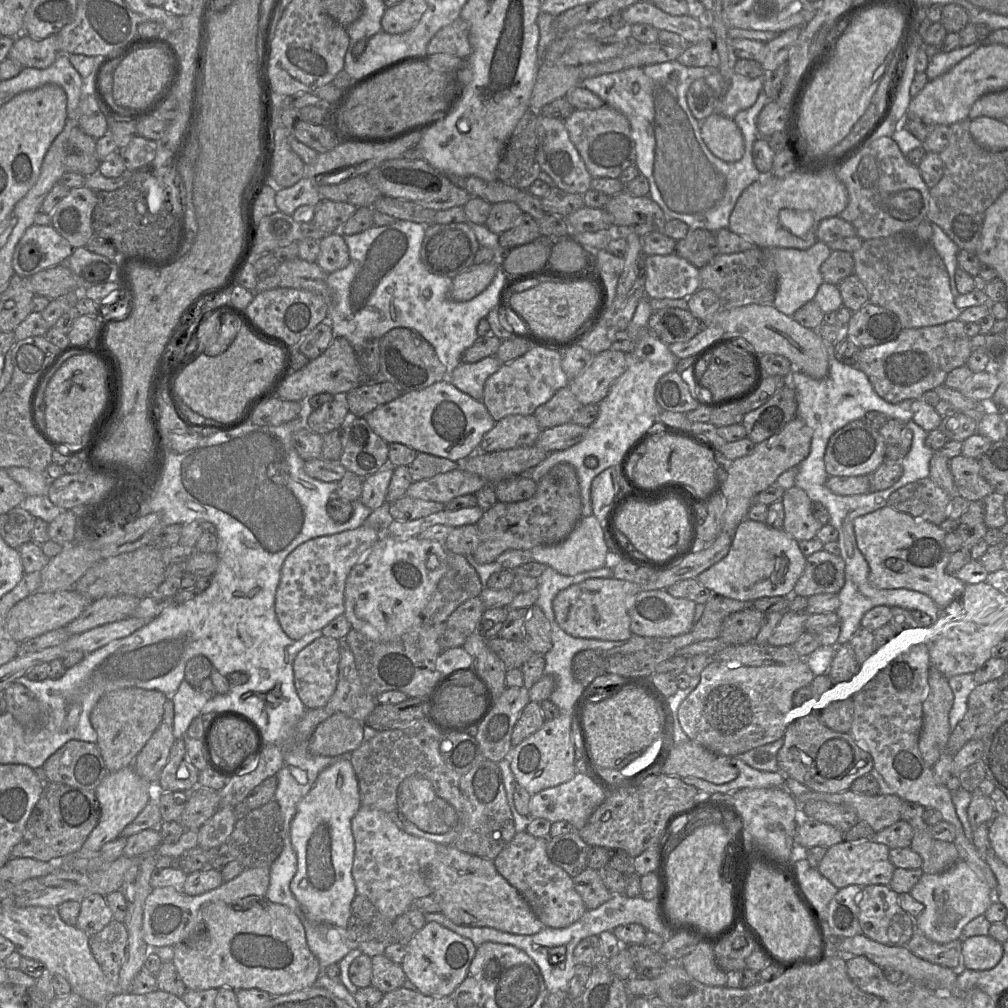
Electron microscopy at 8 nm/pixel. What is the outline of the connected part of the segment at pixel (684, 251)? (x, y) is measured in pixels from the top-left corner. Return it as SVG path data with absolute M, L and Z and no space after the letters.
M705 229L690 230L684 239L676 241L675 253L700 269L719 254L716 234Z

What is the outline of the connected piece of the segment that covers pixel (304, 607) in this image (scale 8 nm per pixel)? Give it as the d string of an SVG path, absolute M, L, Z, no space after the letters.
M363 524L353 530L310 539L286 557L275 596L275 613L289 638L298 640L306 634L322 630L334 618L343 615L347 577L378 539L379 533Z

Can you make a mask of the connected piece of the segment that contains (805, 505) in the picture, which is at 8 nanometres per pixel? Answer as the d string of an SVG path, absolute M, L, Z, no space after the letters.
M799 487L785 490L781 499L784 507L783 530L796 541L810 540L823 526L812 514L811 499Z

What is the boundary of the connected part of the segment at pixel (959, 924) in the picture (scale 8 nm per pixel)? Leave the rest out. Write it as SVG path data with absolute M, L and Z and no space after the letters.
M963 860L940 874L923 873L910 894L924 905L923 912L915 919L916 930L937 943L960 939L964 927L971 920L984 915L995 900L992 889Z

